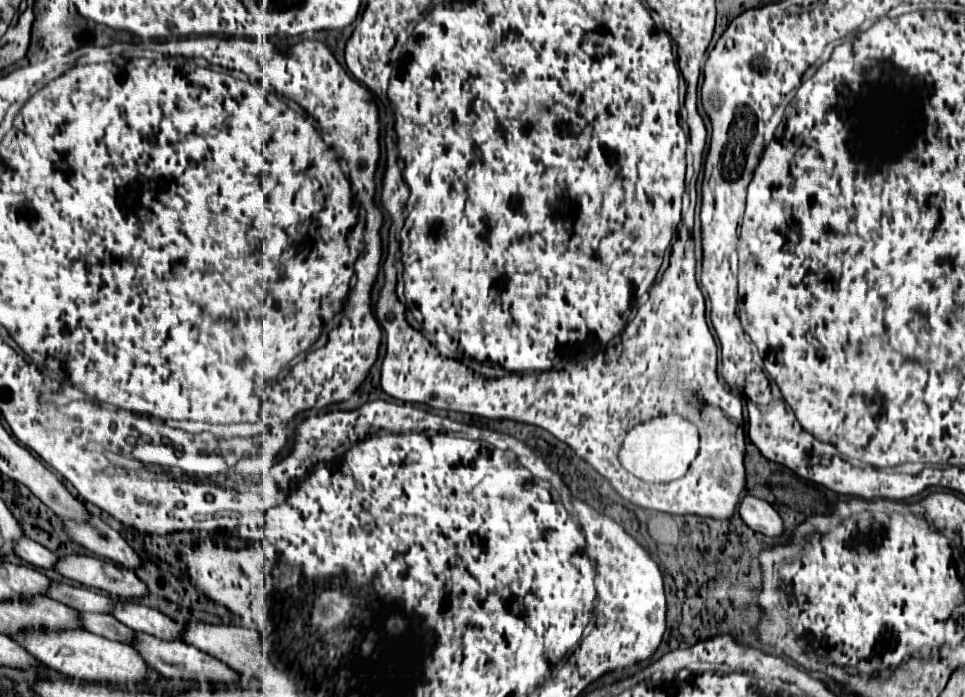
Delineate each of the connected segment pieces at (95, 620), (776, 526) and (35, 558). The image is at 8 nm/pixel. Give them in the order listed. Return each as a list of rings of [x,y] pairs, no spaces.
[[[78,612],[80,624],[84,630],[104,636],[108,640],[126,642],[126,634],[130,634],[128,626],[122,626],[114,616],[110,614],[92,614],[92,612]]]
[[[744,496],[738,504],[738,514],[748,528],[764,536],[778,536],[784,530],[778,512],[766,500],[760,500],[756,496]]]
[[[22,536],[18,540],[14,540],[14,552],[16,556],[20,556],[22,560],[26,560],[28,564],[36,566],[36,568],[52,568],[56,562],[56,556],[46,550],[44,546],[40,546],[38,542]]]

